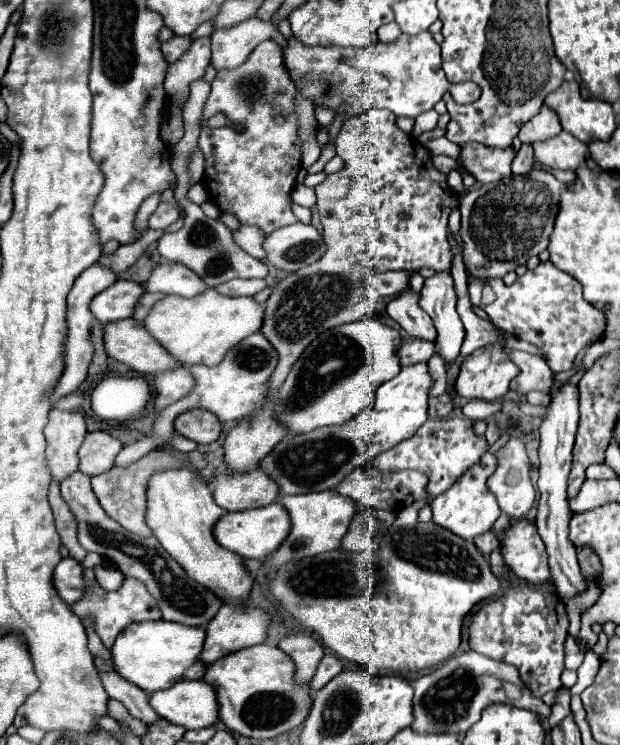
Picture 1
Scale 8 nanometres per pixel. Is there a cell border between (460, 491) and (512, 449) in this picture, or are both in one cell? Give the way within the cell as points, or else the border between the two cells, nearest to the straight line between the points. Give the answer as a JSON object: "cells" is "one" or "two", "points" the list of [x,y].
{"cells":"two","points":[[494,455],[496,458],[496,470],[487,480],[487,486],[495,495],[502,512]]}

